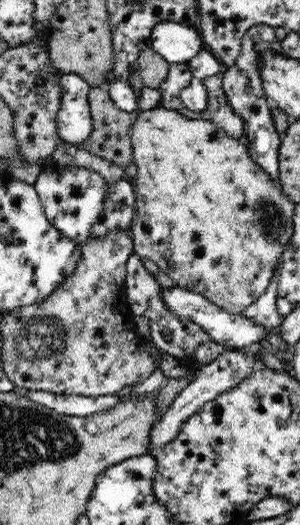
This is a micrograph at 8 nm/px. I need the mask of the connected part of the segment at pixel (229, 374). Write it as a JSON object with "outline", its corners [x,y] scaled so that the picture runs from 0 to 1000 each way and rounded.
{"outline":[[[753,667],[730,674],[713,686],[683,697],[670,697],[653,707],[647,720],[603,745],[603,749],[580,760],[580,768],[563,775],[553,787],[533,794],[533,802],[500,817],[500,855],[493,865],[500,869],[520,867],[537,855],[570,842],[603,819],[603,810],[653,783],[680,775],[700,764],[710,764],[733,749],[787,735],[807,728],[820,714],[833,714],[850,703],[873,703],[867,688],[840,676],[823,676],[790,667]]]}

